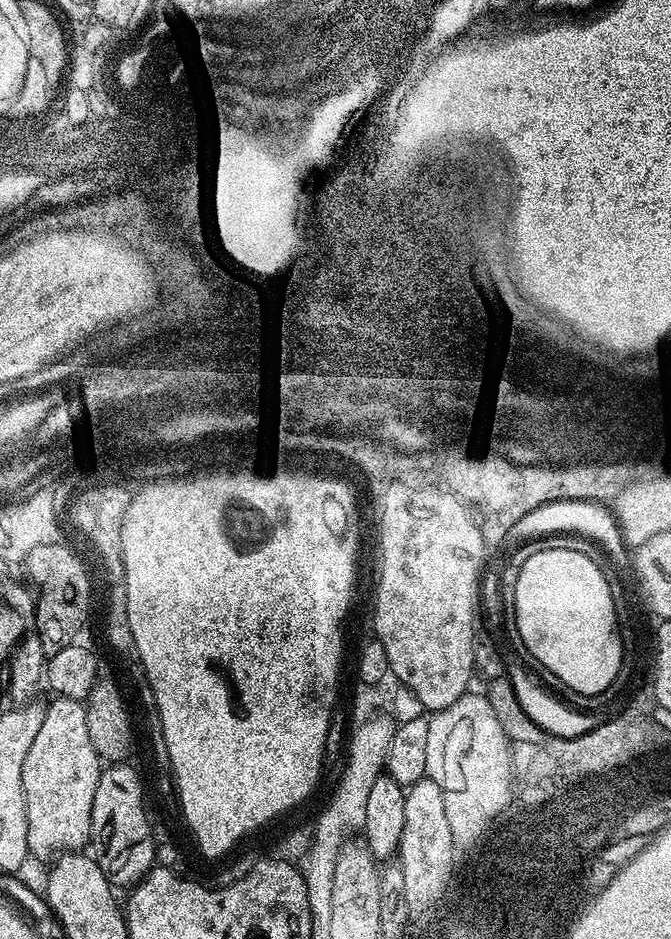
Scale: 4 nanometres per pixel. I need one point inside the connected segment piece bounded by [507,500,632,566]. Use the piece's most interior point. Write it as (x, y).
(589, 519)

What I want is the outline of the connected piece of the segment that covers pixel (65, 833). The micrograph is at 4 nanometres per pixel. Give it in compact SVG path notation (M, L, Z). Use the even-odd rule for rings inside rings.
M65 696L53 699L53 704L50 703L44 709L44 717L42 718L42 726L38 730L38 734L34 738L34 743L30 746L30 750L26 750L26 758L24 759L24 765L22 766L22 786L24 787L24 797L26 798L26 814L28 815L28 850L33 857L35 856L49 856L49 858L55 857L57 854L63 854L66 852L75 852L77 850L83 849L85 845L89 843L92 834L92 825L94 823L94 813L96 810L96 799L94 798L94 790L98 790L98 778L100 777L102 771L102 761L100 755L94 750L94 746L90 742L90 730L86 730L86 710L84 709L84 704L78 700L71 700Z

